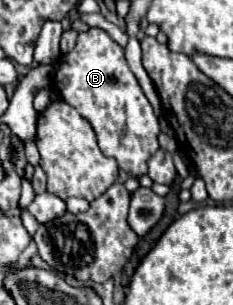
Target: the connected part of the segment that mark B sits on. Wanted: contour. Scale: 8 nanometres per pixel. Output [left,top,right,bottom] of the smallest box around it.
[53,27,159,177]

